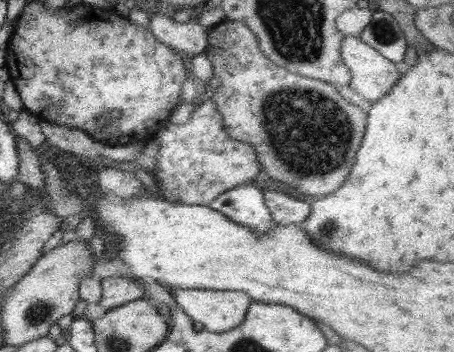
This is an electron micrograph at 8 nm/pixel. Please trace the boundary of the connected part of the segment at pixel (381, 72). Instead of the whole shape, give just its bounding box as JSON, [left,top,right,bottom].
[341,35,401,103]

